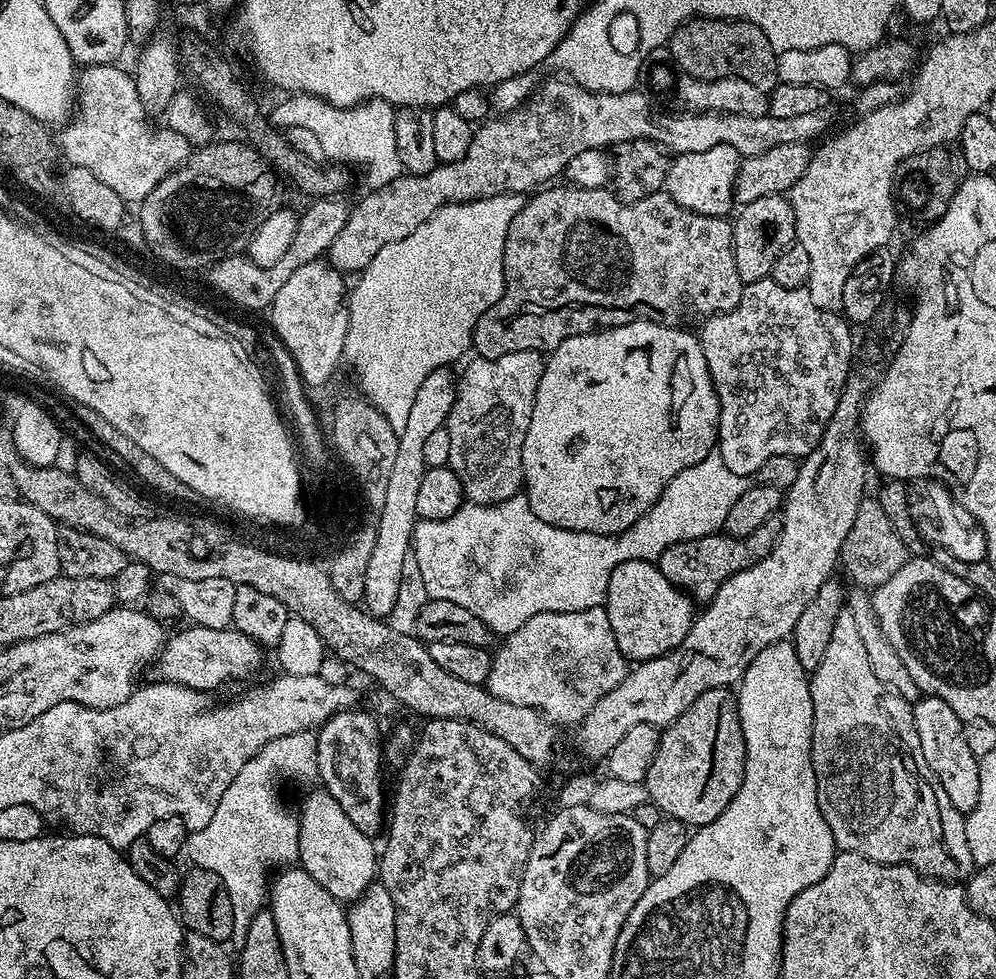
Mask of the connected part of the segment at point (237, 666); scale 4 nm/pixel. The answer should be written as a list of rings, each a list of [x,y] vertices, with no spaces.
[[[187,626],[177,636],[165,639],[160,655],[154,661],[155,679],[166,684],[184,684],[197,690],[213,690],[219,684],[256,672],[263,662],[261,645],[235,628],[202,628]]]

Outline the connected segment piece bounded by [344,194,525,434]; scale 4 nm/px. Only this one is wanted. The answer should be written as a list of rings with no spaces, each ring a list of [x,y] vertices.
[[[503,194],[483,200],[464,200],[461,204],[443,204],[414,234],[382,246],[370,266],[359,273],[357,280],[360,281],[353,288],[351,285],[346,296],[348,333],[344,360],[356,371],[364,399],[388,419],[397,434],[406,426],[414,394],[418,394],[418,386],[422,386],[426,374],[452,366],[459,356],[467,357],[478,318],[502,298],[506,234],[524,202],[523,195]]]

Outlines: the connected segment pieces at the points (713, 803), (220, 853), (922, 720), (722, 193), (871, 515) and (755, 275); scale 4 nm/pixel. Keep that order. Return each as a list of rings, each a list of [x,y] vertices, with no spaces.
[[[731,687],[707,690],[660,732],[643,786],[665,817],[689,826],[714,822],[744,781],[746,748],[736,696]]]
[[[309,730],[307,732],[295,732],[294,734],[286,734],[282,738],[274,738],[268,745],[261,750],[254,758],[250,758],[250,762],[246,762],[246,766],[242,766],[242,770],[238,770],[238,775],[234,778],[234,782],[230,782],[230,786],[226,786],[226,794],[222,794],[222,799],[218,801],[218,810],[214,810],[214,818],[210,818],[207,826],[202,826],[202,830],[188,833],[188,842],[186,845],[186,856],[192,859],[191,863],[197,868],[205,868],[206,870],[214,870],[214,874],[218,874],[218,878],[222,878],[222,882],[226,886],[226,890],[230,894],[230,902],[234,906],[234,930],[233,937],[243,938],[246,930],[252,921],[252,915],[261,911],[266,904],[266,880],[264,884],[264,875],[268,872],[268,863],[271,860],[288,860],[284,862],[292,862],[300,855],[298,850],[298,830],[300,829],[300,817],[295,811],[292,812],[279,800],[280,792],[276,789],[276,779],[279,778],[280,772],[284,776],[292,776],[295,772],[300,772],[303,768],[308,770],[315,769],[316,759],[318,758],[318,742],[316,741],[317,733]]]
[[[924,696],[917,699],[912,704],[912,721],[914,722],[914,730],[918,730],[918,742],[922,746],[922,758],[926,758],[926,766],[930,766],[930,770],[934,770],[942,790],[946,790],[946,798],[950,798],[950,802],[960,813],[971,812],[978,802],[980,761],[970,750],[970,746],[966,746],[965,721],[960,720],[958,714],[954,714],[954,710],[950,710],[950,706],[946,706],[946,702],[942,702],[942,698],[937,696]]]
[[[714,146],[698,154],[682,154],[669,163],[668,176],[664,179],[664,188],[669,196],[678,202],[687,212],[697,212],[703,216],[727,217],[733,211],[733,187],[741,157],[734,146]]]
[[[865,498],[858,506],[858,514],[854,514],[854,526],[850,526],[850,534],[846,534],[846,542],[842,553],[842,570],[853,581],[855,587],[865,590],[874,590],[882,586],[882,582],[887,582],[902,570],[902,566],[910,558],[910,553],[898,538],[898,530],[886,518],[886,510],[883,503],[878,499]]]
[[[783,195],[757,198],[749,204],[739,205],[735,216],[736,220],[731,221],[732,249],[741,280],[745,284],[753,284],[769,279],[774,262],[778,262],[778,254],[789,248],[796,238],[796,219],[791,199]]]

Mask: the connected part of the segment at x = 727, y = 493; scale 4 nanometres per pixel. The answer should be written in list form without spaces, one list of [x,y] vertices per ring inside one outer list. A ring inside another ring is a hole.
[[[713,454],[702,458],[702,462],[694,462],[694,466],[686,466],[686,470],[682,470],[682,474],[671,480],[666,490],[662,490],[654,506],[646,510],[646,514],[642,514],[638,522],[634,522],[634,526],[617,536],[575,532],[550,526],[550,522],[542,522],[542,518],[538,518],[534,510],[530,510],[527,495],[517,494],[497,504],[465,503],[463,508],[459,508],[445,520],[417,519],[410,548],[414,553],[414,560],[416,556],[420,580],[431,599],[466,606],[466,610],[482,618],[482,622],[486,622],[493,633],[507,634],[518,630],[518,626],[534,618],[534,614],[577,612],[601,607],[608,599],[610,574],[619,564],[631,560],[656,562],[659,561],[662,550],[678,542],[719,533],[723,529],[726,514],[730,514],[730,506],[734,506],[734,502],[738,502],[738,498],[742,498],[749,487],[749,481],[745,477],[734,474],[734,470],[730,470],[730,466],[722,462],[719,454]]]

